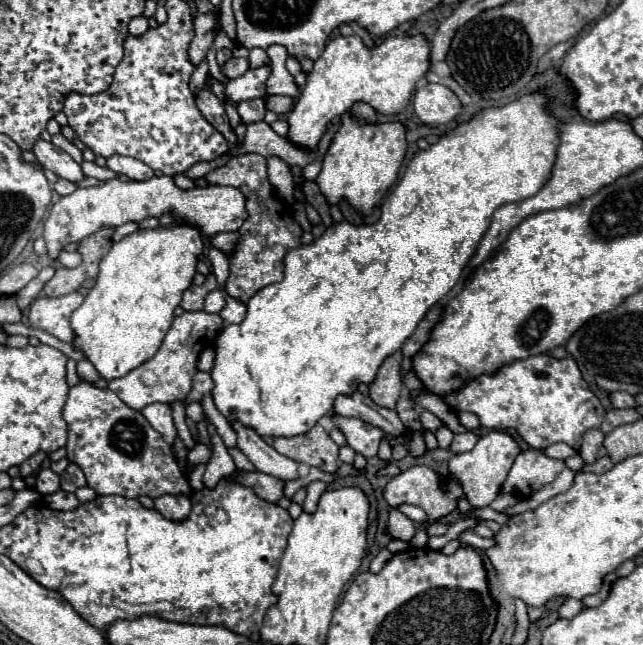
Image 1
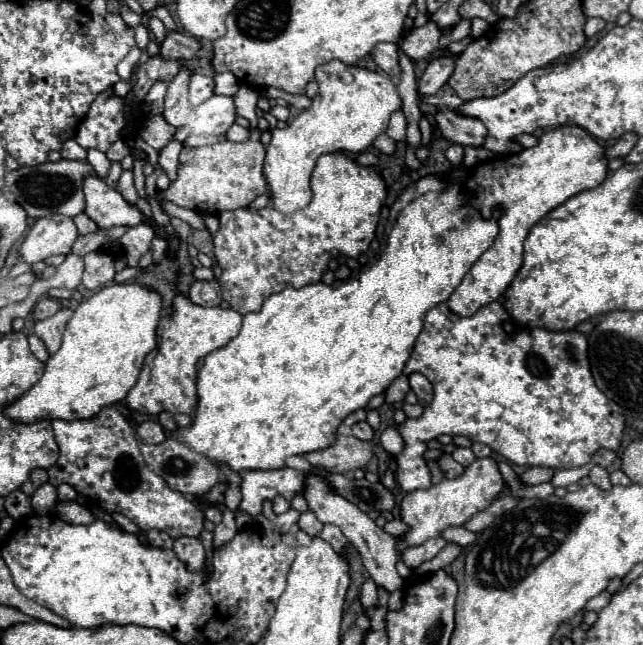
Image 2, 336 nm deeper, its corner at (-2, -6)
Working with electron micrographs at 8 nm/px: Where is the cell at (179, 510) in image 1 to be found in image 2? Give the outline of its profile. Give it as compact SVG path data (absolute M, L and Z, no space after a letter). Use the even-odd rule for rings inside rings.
M179 537L173 541L173 551L175 555L187 563L187 567L191 571L201 571L203 563L205 563L205 549L201 545L201 541L195 537Z

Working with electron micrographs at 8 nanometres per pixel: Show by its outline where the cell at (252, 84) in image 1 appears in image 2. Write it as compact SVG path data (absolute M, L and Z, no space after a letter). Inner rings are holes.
M213 95L205 103L193 109L187 119L191 133L195 135L219 135L225 133L237 119L235 101L229 95Z

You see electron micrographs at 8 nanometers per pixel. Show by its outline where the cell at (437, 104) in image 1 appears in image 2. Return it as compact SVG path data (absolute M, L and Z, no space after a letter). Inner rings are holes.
M453 109L437 111L435 121L437 121L441 135L445 135L445 139L459 143L463 147L467 147L467 145L479 147L479 145L483 145L483 139L487 135L487 127L479 119L463 115Z

